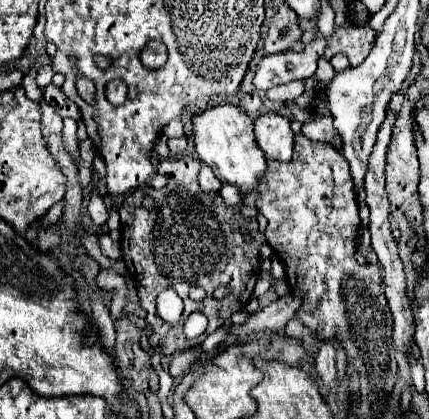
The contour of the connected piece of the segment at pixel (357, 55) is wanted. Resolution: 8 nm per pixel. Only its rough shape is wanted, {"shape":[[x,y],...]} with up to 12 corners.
{"shape":[[353,22],[337,28],[323,56],[343,52],[351,66],[363,62],[375,32]]}

